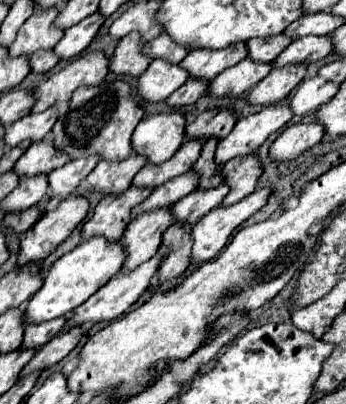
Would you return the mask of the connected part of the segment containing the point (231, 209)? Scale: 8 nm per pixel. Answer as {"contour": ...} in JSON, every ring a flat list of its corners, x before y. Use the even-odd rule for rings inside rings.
{"contour":[[257,188,251,196,233,206,217,206,193,226,193,262,215,258,227,244,231,232,259,212,271,196,271,188]]}

